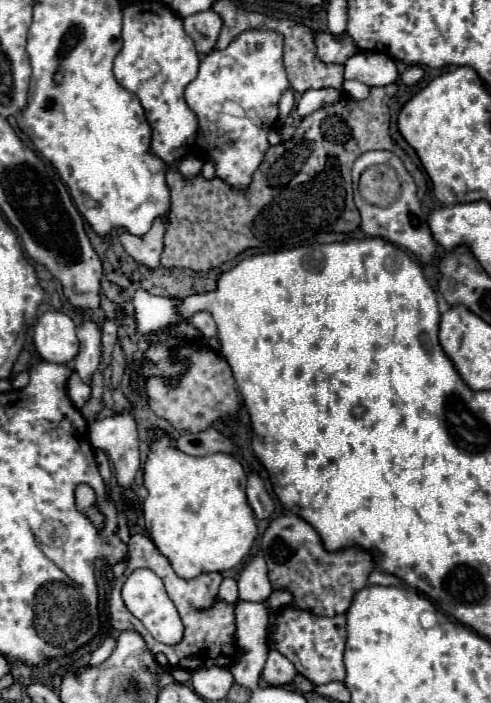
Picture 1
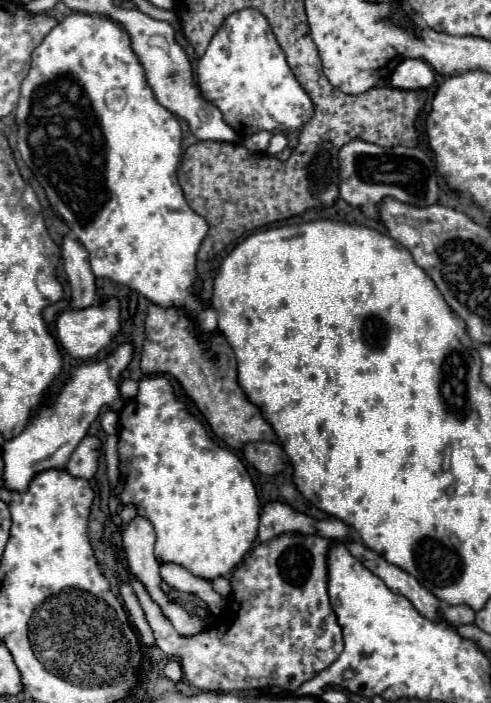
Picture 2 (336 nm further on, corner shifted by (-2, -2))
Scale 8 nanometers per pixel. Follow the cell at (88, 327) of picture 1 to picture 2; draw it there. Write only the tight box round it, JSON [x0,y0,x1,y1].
[61,236,95,308]

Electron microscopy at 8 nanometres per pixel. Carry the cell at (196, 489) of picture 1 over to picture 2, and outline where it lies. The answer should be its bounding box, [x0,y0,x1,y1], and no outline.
[117,374,260,580]

